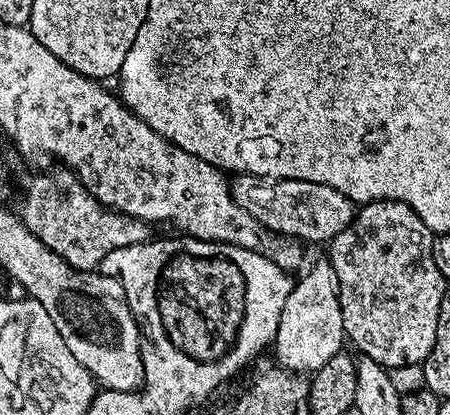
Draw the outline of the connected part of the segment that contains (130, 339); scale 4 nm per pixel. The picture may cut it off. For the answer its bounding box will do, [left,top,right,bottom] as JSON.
[51,270,141,393]

